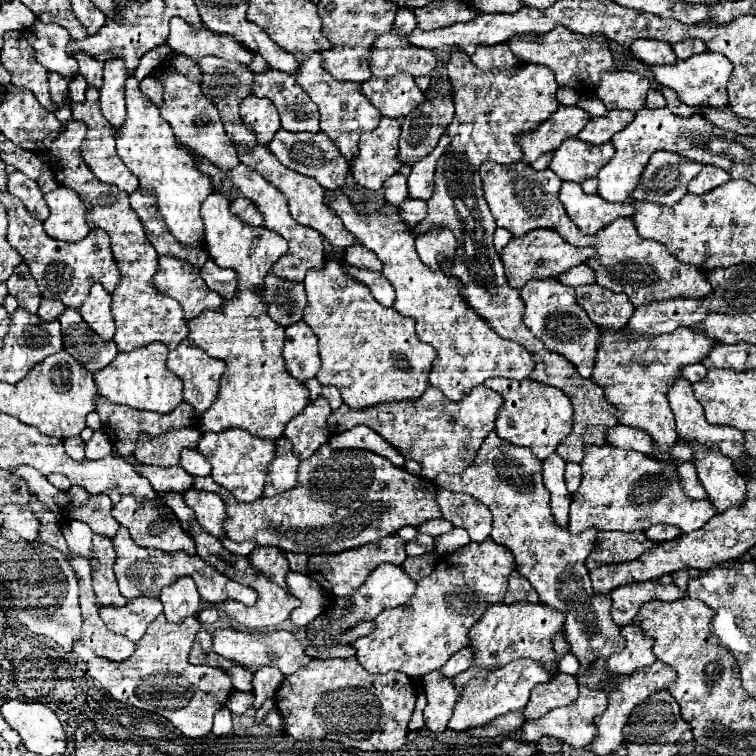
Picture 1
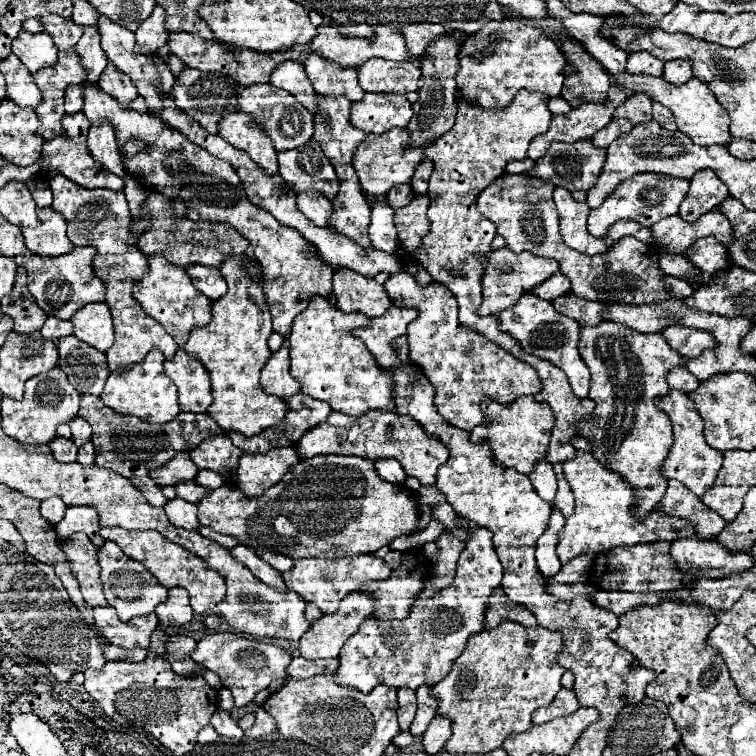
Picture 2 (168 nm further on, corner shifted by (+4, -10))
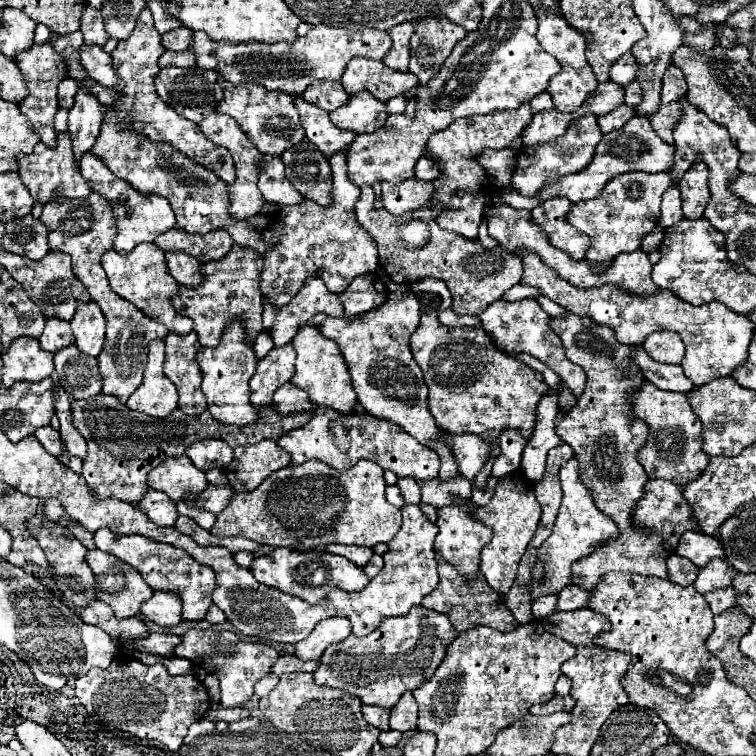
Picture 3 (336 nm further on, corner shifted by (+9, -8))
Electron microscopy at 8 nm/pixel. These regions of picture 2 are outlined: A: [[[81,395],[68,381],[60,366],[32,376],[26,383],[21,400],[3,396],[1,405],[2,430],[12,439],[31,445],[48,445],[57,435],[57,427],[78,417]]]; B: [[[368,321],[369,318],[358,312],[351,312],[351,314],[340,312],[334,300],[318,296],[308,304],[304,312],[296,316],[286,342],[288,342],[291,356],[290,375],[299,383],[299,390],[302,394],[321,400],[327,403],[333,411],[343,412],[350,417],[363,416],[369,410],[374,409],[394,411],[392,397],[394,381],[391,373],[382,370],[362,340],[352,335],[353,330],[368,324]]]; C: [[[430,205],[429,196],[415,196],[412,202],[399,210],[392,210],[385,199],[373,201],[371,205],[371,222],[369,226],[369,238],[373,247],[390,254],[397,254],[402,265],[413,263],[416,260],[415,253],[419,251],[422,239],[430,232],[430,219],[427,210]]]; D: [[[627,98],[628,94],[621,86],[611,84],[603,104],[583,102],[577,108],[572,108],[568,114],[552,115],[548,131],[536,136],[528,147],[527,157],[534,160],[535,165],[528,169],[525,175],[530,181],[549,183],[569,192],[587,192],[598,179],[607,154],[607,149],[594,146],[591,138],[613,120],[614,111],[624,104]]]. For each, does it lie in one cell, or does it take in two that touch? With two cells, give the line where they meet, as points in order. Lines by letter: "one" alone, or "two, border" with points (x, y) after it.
A: one
B: one
C: two, border (395, 211), (392, 218), (397, 235), (396, 252)
D: two, border (590, 139), (584, 138), (570, 142), (554, 141), (542, 155), (534, 160)

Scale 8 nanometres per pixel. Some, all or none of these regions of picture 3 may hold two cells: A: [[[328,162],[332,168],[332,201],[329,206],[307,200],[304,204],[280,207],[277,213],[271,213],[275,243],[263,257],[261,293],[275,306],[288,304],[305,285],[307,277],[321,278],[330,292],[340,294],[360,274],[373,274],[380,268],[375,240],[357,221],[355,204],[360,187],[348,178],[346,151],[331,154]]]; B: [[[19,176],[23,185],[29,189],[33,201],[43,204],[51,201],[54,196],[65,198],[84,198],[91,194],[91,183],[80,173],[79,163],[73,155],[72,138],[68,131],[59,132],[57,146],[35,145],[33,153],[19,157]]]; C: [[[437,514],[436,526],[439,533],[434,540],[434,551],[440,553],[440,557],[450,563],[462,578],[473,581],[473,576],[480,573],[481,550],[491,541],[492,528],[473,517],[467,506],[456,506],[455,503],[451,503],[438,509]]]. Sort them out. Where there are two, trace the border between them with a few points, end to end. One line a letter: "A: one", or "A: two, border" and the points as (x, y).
A: one
B: one
C: one

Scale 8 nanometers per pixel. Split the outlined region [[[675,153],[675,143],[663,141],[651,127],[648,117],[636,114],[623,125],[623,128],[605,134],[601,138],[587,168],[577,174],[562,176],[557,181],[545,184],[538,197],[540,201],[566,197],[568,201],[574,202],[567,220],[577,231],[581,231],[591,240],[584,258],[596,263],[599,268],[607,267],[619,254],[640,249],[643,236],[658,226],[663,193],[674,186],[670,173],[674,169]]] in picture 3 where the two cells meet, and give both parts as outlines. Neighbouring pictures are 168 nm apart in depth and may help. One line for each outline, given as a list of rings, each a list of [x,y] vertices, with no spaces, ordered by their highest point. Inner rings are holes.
[[[633,115],[620,130],[605,134],[595,149],[595,155],[587,168],[562,176],[557,181],[549,182],[540,190],[540,201],[547,201],[556,197],[566,197],[568,201],[577,204],[585,200],[598,198],[609,180],[622,176],[626,172],[640,171],[646,174],[671,173],[674,169],[676,146],[668,143],[656,135],[648,117]]]
[[[626,172],[609,180],[598,198],[574,204],[567,220],[591,240],[584,258],[602,268],[619,254],[640,249],[643,236],[658,226],[663,193],[672,186],[670,173]]]

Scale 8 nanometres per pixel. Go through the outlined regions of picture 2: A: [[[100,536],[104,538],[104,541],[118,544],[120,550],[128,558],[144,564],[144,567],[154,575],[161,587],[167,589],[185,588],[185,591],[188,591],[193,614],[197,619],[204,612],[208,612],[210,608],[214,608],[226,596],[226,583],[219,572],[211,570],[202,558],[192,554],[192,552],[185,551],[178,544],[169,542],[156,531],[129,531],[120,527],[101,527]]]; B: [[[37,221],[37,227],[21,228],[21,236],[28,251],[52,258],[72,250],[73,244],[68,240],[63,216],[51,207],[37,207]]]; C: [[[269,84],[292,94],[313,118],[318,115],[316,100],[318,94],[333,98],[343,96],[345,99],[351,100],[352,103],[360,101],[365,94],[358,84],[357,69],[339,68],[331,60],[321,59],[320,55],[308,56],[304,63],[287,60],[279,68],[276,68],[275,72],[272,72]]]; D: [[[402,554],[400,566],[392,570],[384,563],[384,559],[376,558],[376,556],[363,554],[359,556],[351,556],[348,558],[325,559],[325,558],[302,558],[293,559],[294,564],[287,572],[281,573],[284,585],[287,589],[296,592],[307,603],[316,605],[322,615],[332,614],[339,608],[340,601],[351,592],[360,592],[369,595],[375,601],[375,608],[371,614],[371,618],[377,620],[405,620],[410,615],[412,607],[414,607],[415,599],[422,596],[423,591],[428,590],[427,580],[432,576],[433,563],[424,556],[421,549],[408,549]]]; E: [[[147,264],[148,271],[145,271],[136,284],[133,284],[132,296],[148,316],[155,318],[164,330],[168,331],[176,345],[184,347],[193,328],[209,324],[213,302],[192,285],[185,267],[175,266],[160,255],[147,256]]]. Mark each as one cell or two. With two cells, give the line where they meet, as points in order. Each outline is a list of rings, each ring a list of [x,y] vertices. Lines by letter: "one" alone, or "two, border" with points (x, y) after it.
A: one
B: one
C: two, border (303, 63), (305, 74), (317, 94)
D: two, border (392, 570), (385, 579), (362, 583), (355, 591)
E: one

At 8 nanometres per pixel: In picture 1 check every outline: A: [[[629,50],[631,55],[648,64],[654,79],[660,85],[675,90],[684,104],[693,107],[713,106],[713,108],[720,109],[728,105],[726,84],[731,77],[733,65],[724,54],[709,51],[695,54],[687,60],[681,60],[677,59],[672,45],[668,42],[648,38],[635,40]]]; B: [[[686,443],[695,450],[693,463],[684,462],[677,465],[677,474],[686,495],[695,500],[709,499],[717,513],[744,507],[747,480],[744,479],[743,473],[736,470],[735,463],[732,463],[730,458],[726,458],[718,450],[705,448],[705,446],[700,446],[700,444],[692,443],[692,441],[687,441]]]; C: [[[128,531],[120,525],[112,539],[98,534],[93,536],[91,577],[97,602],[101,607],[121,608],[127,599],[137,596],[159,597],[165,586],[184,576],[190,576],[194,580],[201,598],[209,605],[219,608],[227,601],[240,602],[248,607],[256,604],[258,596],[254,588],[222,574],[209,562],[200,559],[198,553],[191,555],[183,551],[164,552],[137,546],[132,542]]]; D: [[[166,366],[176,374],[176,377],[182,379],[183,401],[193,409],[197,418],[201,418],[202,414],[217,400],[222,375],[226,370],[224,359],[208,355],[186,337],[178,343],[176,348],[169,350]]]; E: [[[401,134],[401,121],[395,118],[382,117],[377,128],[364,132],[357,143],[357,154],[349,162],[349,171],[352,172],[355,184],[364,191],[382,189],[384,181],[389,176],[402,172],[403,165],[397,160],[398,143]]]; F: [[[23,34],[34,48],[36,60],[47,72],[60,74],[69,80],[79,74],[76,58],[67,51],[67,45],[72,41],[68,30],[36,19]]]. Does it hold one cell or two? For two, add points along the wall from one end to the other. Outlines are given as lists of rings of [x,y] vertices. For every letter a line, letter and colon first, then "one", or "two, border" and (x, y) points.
A: two, border (677, 59), (673, 65), (662, 64), (650, 67)
B: two, border (693, 463), (692, 465), (695, 468), (697, 477), (703, 485), (708, 498)
C: two, border (111, 539), (112, 547), (115, 550), (115, 561), (112, 569), (119, 591), (127, 598)
D: one
E: one
F: one

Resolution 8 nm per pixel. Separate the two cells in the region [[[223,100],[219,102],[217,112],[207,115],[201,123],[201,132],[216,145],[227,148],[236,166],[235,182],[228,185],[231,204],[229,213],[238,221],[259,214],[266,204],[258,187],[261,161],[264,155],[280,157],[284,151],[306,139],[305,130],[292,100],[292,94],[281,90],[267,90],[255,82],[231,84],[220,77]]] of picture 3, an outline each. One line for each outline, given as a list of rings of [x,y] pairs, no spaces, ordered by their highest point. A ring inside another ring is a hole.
[[[220,77],[220,83],[224,97],[219,102],[217,111],[233,117],[239,124],[240,130],[243,130],[249,140],[255,144],[259,153],[280,157],[285,150],[306,139],[292,94],[281,90],[267,90],[265,86],[255,82],[236,85]]]
[[[218,111],[209,114],[198,126],[201,132],[203,132],[211,142],[227,148],[228,153],[233,157],[233,163],[236,166],[236,179],[234,183],[228,185],[228,193],[231,200],[231,204],[229,204],[228,207],[229,213],[238,221],[252,218],[255,214],[259,214],[260,210],[263,209],[263,205],[266,204],[266,200],[263,199],[263,195],[261,195],[258,187],[260,166],[264,154],[259,153],[259,150],[256,149],[255,144],[249,140],[247,134],[244,134],[243,130],[240,130],[237,121],[235,121],[233,117],[228,116],[228,114],[223,114]]]

